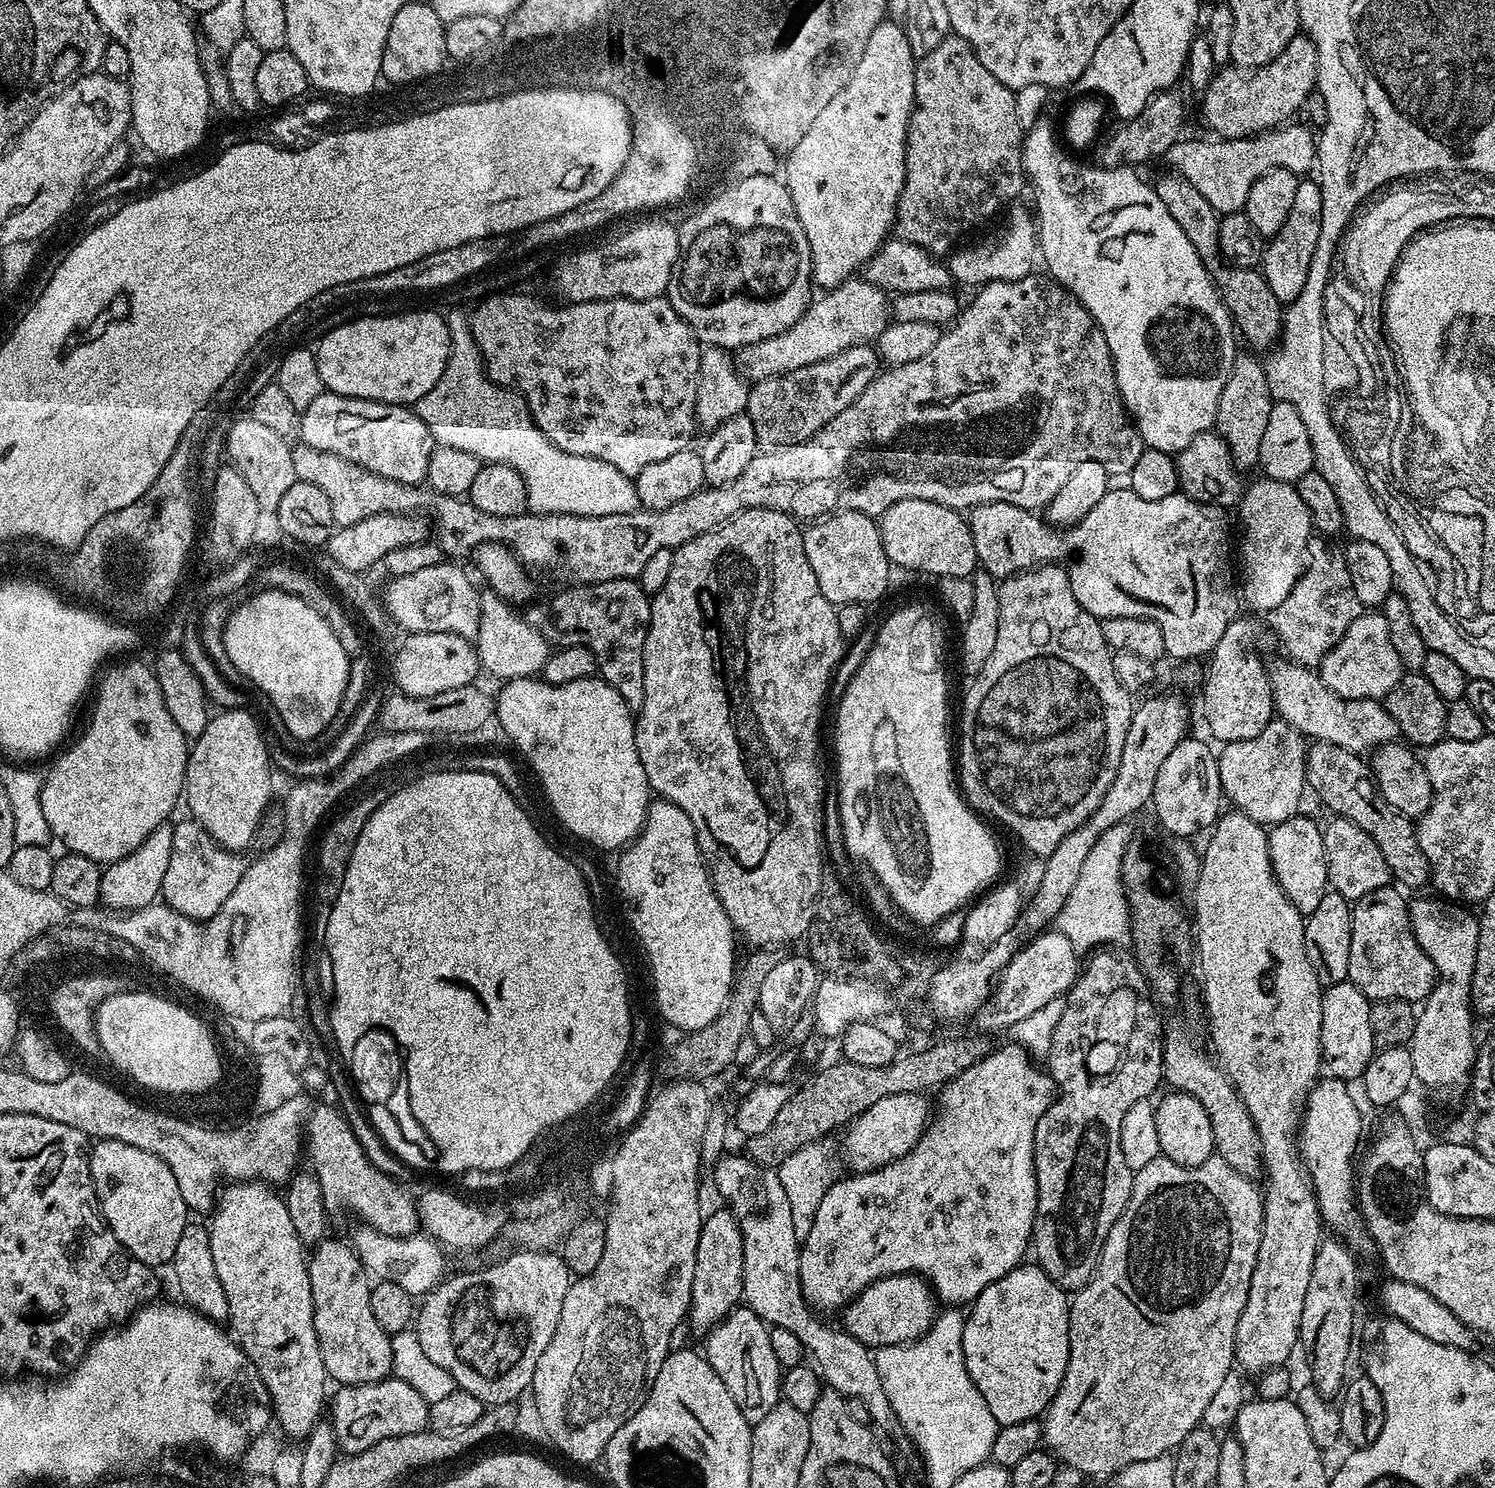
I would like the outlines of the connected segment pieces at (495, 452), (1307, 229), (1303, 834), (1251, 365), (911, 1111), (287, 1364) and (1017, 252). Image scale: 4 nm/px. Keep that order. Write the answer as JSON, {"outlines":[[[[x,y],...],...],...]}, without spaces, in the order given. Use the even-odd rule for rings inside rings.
{"outlines":[[[[452,308],[446,312],[448,329],[450,330],[450,358],[446,362],[446,370],[442,378],[414,406],[417,416],[426,422],[433,441],[439,447],[466,450],[466,454],[474,454],[482,462],[505,464],[518,474],[522,474],[522,482],[526,482],[528,495],[528,512],[545,516],[546,514],[574,514],[575,516],[605,516],[606,514],[630,514],[640,508],[640,499],[633,477],[622,474],[622,470],[614,470],[610,462],[602,462],[598,458],[586,458],[578,454],[566,454],[566,450],[558,450],[542,430],[532,421],[528,412],[528,404],[519,392],[494,383],[484,370],[484,361],[472,337],[472,325],[467,311]]],[[[1312,178],[1301,179],[1298,191],[1294,193],[1294,206],[1290,206],[1290,214],[1286,222],[1282,222],[1282,230],[1267,241],[1268,249],[1262,252],[1262,271],[1274,298],[1282,306],[1290,305],[1298,294],[1302,294],[1302,286],[1306,286],[1306,274],[1310,274],[1310,261],[1314,259],[1314,250],[1318,246],[1318,234],[1322,234],[1322,190],[1319,183]]],[[[1297,814],[1290,817],[1286,822],[1271,825],[1268,832],[1268,854],[1269,862],[1272,863],[1272,873],[1276,875],[1276,881],[1280,883],[1286,898],[1300,913],[1307,914],[1317,908],[1318,902],[1322,902],[1325,891],[1329,887],[1329,882],[1326,850],[1324,849],[1324,833],[1319,823],[1316,825],[1310,817],[1304,815]]],[[[1237,355],[1226,386],[1222,386],[1222,398],[1218,398],[1214,425],[1215,431],[1226,442],[1232,463],[1240,470],[1255,469],[1259,465],[1262,433],[1266,430],[1266,422],[1274,403],[1266,382],[1264,365],[1259,359],[1255,360],[1255,355],[1252,356]]],[[[919,1092],[878,1098],[874,1106],[870,1106],[856,1117],[843,1133],[844,1160],[852,1167],[849,1169],[856,1174],[872,1172],[907,1154],[919,1142],[928,1126],[930,1119],[928,1099],[927,1095]]],[[[232,1182],[219,1193],[218,1203],[211,1213],[212,1224],[207,1225],[210,1234],[210,1252],[214,1254],[214,1270],[218,1270],[218,1279],[222,1281],[222,1290],[226,1290],[226,1302],[228,1303],[228,1320],[232,1324],[231,1331],[234,1339],[245,1354],[250,1358],[250,1362],[258,1370],[262,1382],[268,1391],[270,1407],[274,1413],[275,1423],[280,1423],[280,1428],[288,1436],[293,1436],[296,1442],[303,1441],[305,1436],[310,1434],[310,1430],[315,1424],[321,1423],[320,1411],[325,1411],[326,1396],[324,1391],[330,1385],[330,1377],[326,1366],[322,1362],[322,1350],[318,1342],[318,1334],[314,1330],[314,1302],[312,1301],[312,1287],[310,1286],[310,1274],[308,1273],[308,1256],[306,1255],[306,1245],[298,1238],[298,1230],[294,1230],[294,1222],[290,1222],[290,1210],[288,1209],[285,1197],[280,1196],[275,1187],[264,1182]]],[[[1024,208],[1011,209],[1012,217],[1004,228],[1001,236],[993,240],[984,240],[981,244],[972,244],[969,248],[957,247],[947,257],[948,270],[952,274],[953,281],[964,284],[976,284],[983,286],[992,284],[995,280],[1020,280],[1023,276],[1033,271],[1032,259],[1038,256],[1038,224]]]]}

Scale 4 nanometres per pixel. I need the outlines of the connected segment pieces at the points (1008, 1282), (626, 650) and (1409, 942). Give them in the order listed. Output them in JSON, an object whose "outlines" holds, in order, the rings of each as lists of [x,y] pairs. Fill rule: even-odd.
{"outlines":[[[[1028,1263],[986,1286],[964,1318],[966,1370],[1000,1426],[1043,1417],[1070,1358],[1069,1297],[1039,1266]]],[[[636,578],[572,587],[576,588],[558,593],[545,604],[533,603],[527,609],[526,619],[534,630],[538,630],[538,634],[542,634],[542,638],[548,640],[549,645],[556,648],[586,646],[586,650],[590,650],[596,659],[599,679],[614,686],[629,708],[640,709],[644,697],[642,650],[652,613],[649,593],[642,590]]],[[[1395,887],[1379,888],[1352,904],[1348,980],[1372,1002],[1423,1002],[1436,987],[1436,967],[1418,944],[1408,913],[1409,901],[1404,900],[1405,893]]]]}

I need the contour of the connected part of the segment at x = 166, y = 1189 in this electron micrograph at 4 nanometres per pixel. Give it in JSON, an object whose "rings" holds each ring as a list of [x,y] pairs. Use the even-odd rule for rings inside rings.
{"rings":[[[97,1139],[90,1148],[90,1170],[92,1181],[96,1184],[100,1215],[114,1234],[114,1238],[118,1238],[122,1247],[138,1262],[149,1266],[171,1265],[178,1238],[182,1238],[182,1230],[190,1223],[190,1213],[178,1191],[178,1178],[170,1174],[170,1166],[166,1166],[162,1158],[152,1152],[140,1150],[130,1142]]]}

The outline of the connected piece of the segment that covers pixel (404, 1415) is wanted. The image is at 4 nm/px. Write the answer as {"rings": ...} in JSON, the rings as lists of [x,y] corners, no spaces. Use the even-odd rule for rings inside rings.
{"rings":[[[389,1378],[376,1384],[349,1384],[335,1390],[336,1397],[330,1400],[330,1423],[336,1435],[336,1447],[341,1453],[366,1451],[383,1439],[414,1434],[429,1427],[430,1406],[414,1386],[401,1380]]]}

